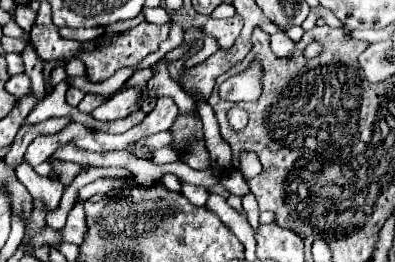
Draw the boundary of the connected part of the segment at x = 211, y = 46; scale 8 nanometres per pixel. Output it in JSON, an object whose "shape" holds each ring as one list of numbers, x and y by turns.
{"shape":[[204,36,204,46,202,46,202,50,196,54,196,56,192,56,188,62,186,62,186,66,190,68,190,66,194,66,194,64,200,64,200,62,204,62,210,54,214,54,218,50,218,42,216,42,216,38,214,36]]}

